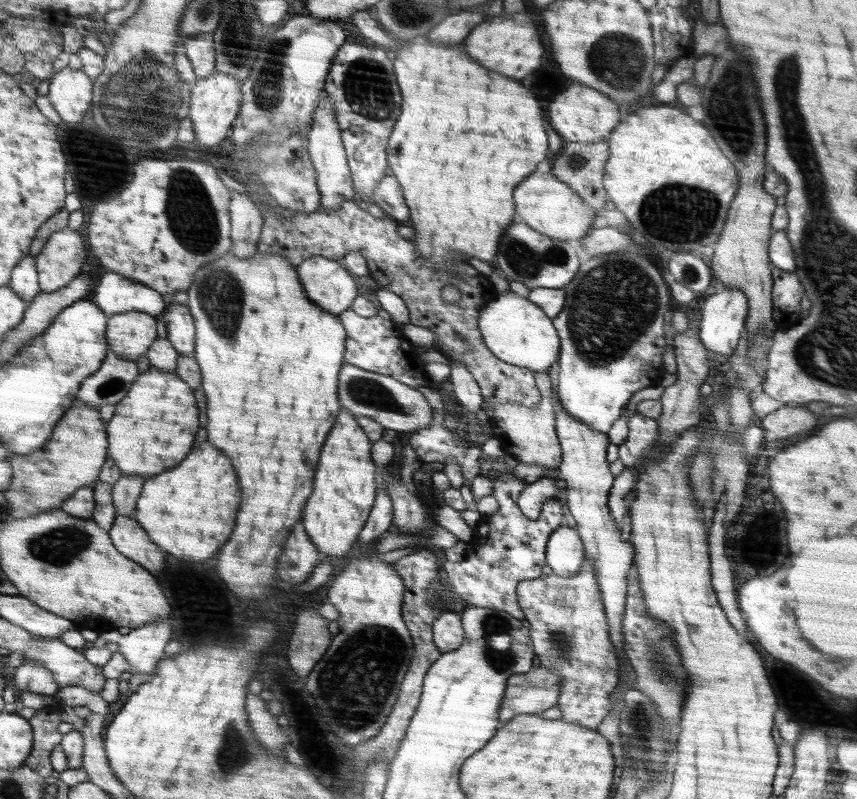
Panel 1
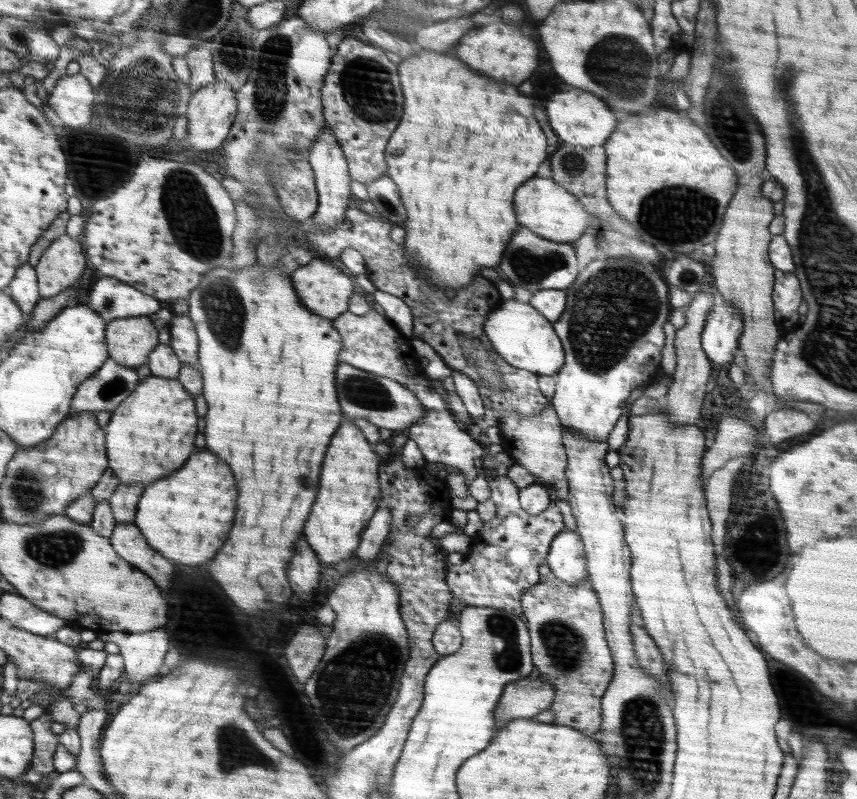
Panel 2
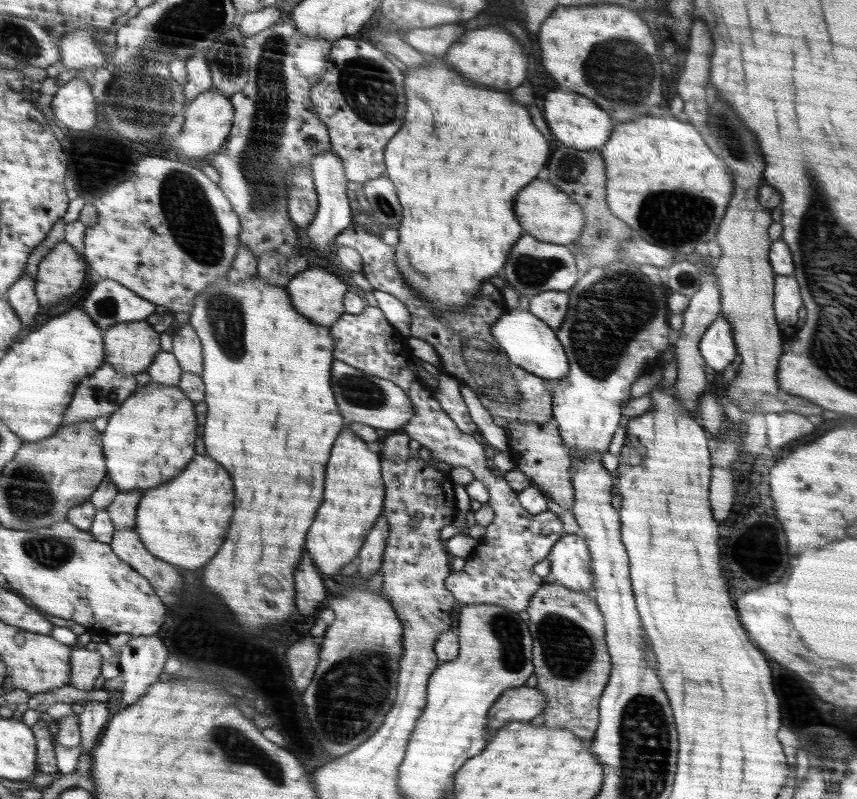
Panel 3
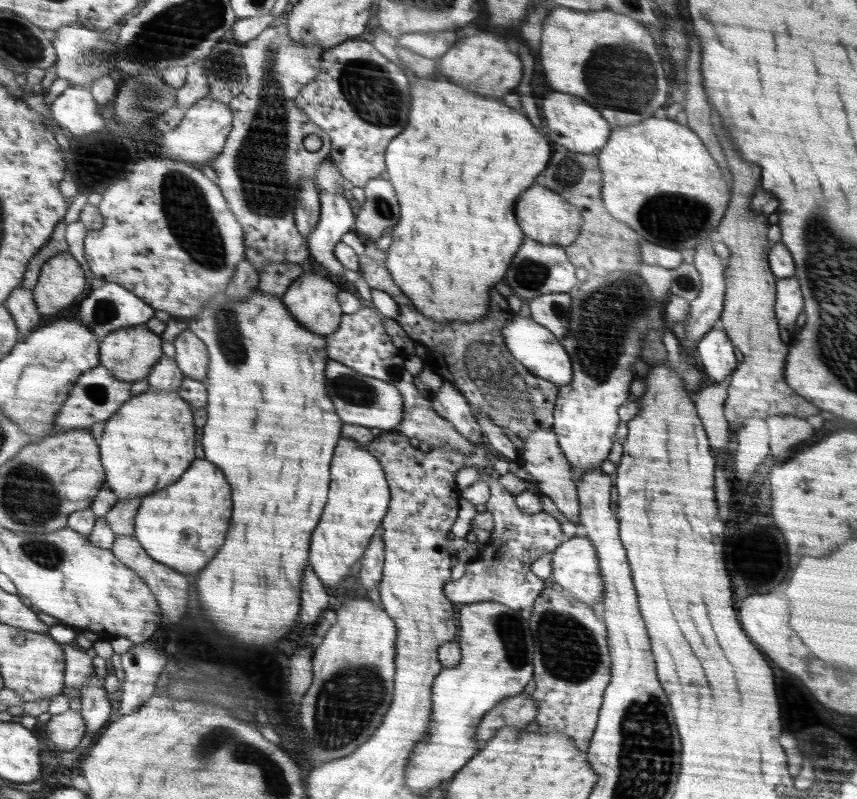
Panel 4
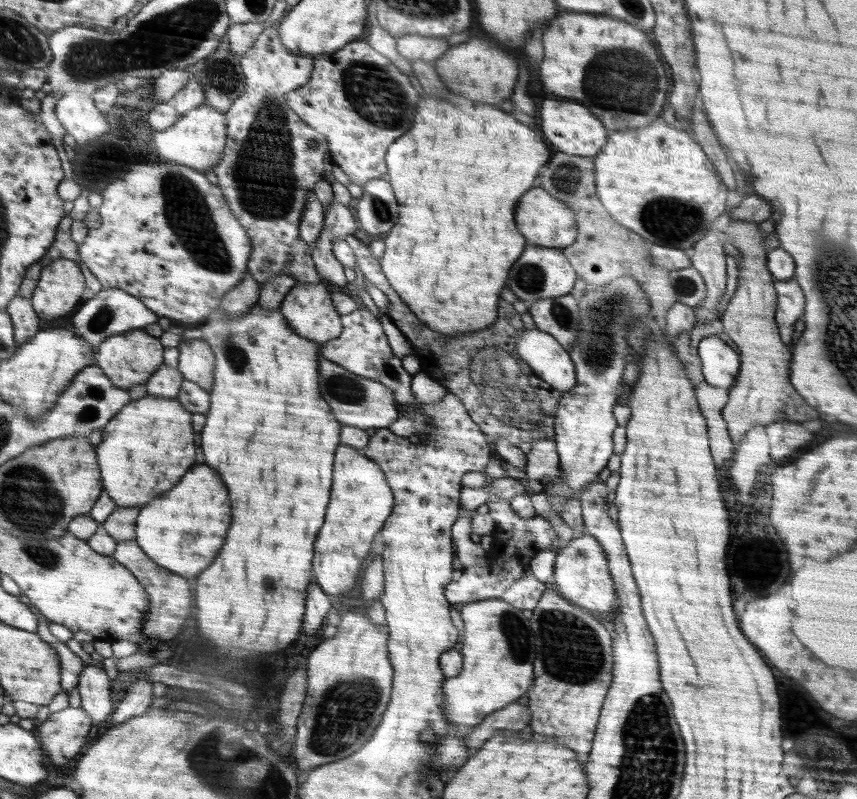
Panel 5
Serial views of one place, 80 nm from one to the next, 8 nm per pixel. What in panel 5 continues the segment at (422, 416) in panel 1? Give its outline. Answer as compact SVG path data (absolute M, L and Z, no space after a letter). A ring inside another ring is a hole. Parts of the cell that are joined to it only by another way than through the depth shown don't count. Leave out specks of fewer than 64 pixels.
M320 357L320 384L324 384L324 400L332 404L332 412L340 424L358 428L390 428L399 418L400 408L395 403L395 394L384 387L379 381L370 380L350 372L347 368L336 364L335 361Z

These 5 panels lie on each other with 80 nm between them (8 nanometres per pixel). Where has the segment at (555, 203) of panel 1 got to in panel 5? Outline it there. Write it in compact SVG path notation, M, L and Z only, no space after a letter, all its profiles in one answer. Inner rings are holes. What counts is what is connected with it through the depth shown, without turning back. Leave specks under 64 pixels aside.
M536 188L520 200L520 208L516 208L516 224L520 224L520 232L528 236L528 243L544 248L556 248L563 250L571 247L576 238L576 219L575 212L568 208L558 197L554 197L549 192L544 192L542 188Z

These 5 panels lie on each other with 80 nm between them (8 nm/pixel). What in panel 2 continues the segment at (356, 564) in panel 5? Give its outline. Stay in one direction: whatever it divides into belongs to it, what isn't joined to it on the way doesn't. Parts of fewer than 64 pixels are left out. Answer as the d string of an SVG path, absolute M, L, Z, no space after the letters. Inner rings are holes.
M344 420L340 424L340 432L336 432L336 440L332 440L332 448L328 448L328 460L324 460L324 476L320 476L320 500L316 500L316 508L312 508L312 516L308 518L308 528L304 528L306 542L318 552L322 565L331 566L332 562L340 562L358 550L361 534L370 523L372 514L378 508L380 488L378 488L378 464L380 460L372 452L367 437L358 425Z

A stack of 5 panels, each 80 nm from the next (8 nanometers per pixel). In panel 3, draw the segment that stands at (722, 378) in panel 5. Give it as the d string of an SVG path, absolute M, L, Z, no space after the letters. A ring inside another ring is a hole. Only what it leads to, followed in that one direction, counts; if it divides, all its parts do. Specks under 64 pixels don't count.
M721 313L703 334L699 351L708 368L717 373L729 373L730 364L738 353L738 346L735 344L734 328Z

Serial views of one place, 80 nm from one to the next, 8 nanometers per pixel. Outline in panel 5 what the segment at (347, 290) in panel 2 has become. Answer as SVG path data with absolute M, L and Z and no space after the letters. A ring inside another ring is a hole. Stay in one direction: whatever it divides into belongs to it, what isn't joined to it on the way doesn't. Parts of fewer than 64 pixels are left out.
M324 281L316 284L296 284L284 298L279 310L294 332L323 345L329 340L339 338L343 332L342 315L335 309L331 299L333 290L333 287Z

